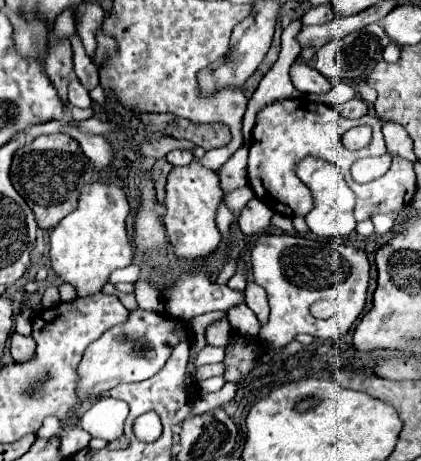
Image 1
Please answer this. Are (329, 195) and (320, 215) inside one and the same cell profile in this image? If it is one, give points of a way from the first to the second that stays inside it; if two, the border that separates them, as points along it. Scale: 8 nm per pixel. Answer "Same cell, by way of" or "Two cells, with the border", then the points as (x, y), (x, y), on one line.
Same cell, by way of (319, 203)

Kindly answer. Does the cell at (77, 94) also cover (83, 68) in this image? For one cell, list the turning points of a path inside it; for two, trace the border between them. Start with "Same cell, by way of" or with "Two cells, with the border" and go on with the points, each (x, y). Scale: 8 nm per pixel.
Two cells, with the border (73, 73), (76, 74), (76, 76), (80, 79), (82, 86), (84, 86), (84, 88), (86, 88), (86, 90), (89, 91)

